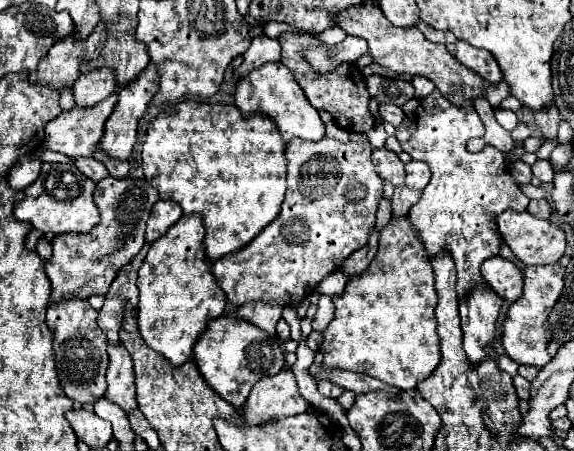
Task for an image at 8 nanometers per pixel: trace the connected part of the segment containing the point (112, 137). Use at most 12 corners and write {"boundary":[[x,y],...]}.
{"boundary":[[153,63],[119,91],[99,145],[129,161],[137,123],[157,93]]}

